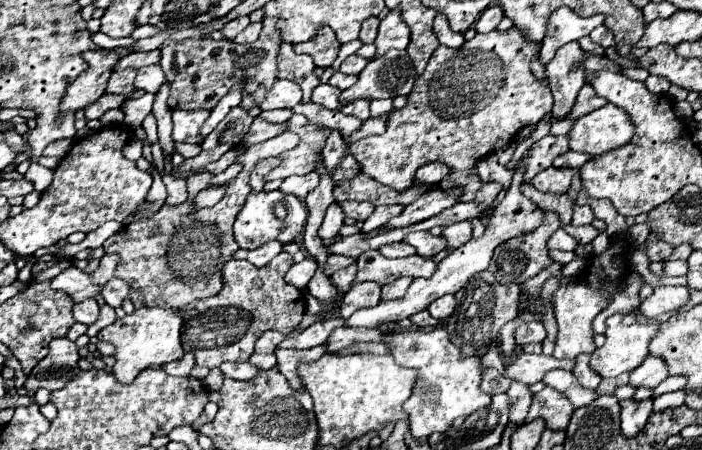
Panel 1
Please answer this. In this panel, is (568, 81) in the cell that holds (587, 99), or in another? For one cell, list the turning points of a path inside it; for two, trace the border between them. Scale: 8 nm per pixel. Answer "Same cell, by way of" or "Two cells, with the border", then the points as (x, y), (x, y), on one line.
Two cells, with the border (565, 118), (570, 113), (570, 110), (573, 109), (574, 102), (585, 83)

